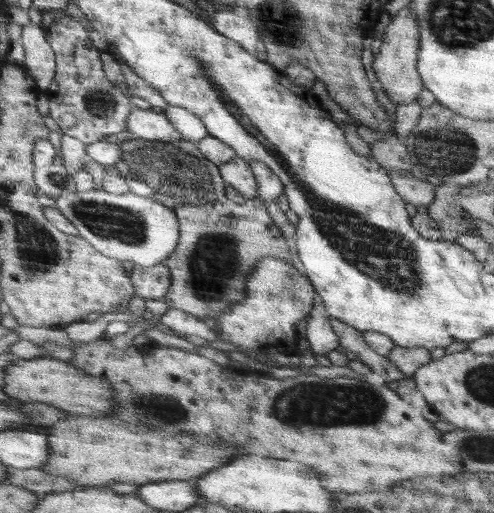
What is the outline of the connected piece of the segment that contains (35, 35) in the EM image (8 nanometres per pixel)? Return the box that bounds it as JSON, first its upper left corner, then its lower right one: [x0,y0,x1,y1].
[22,21,58,92]

